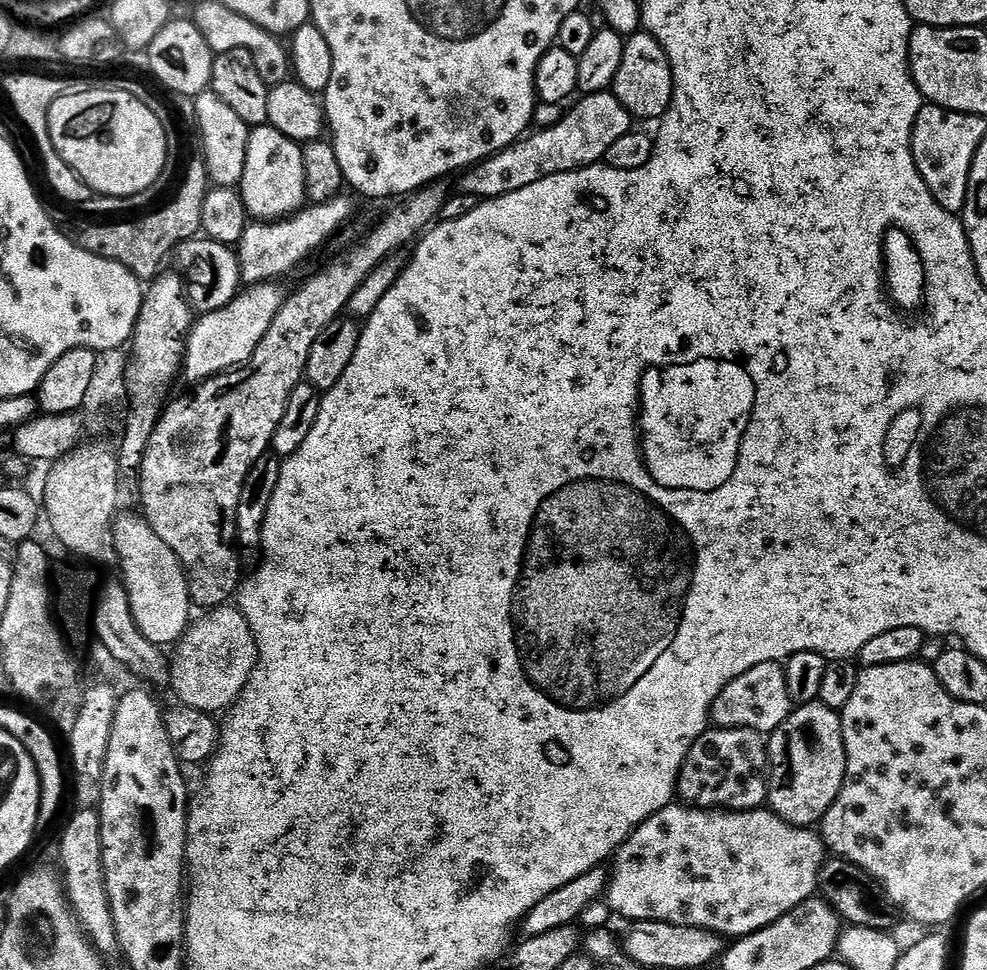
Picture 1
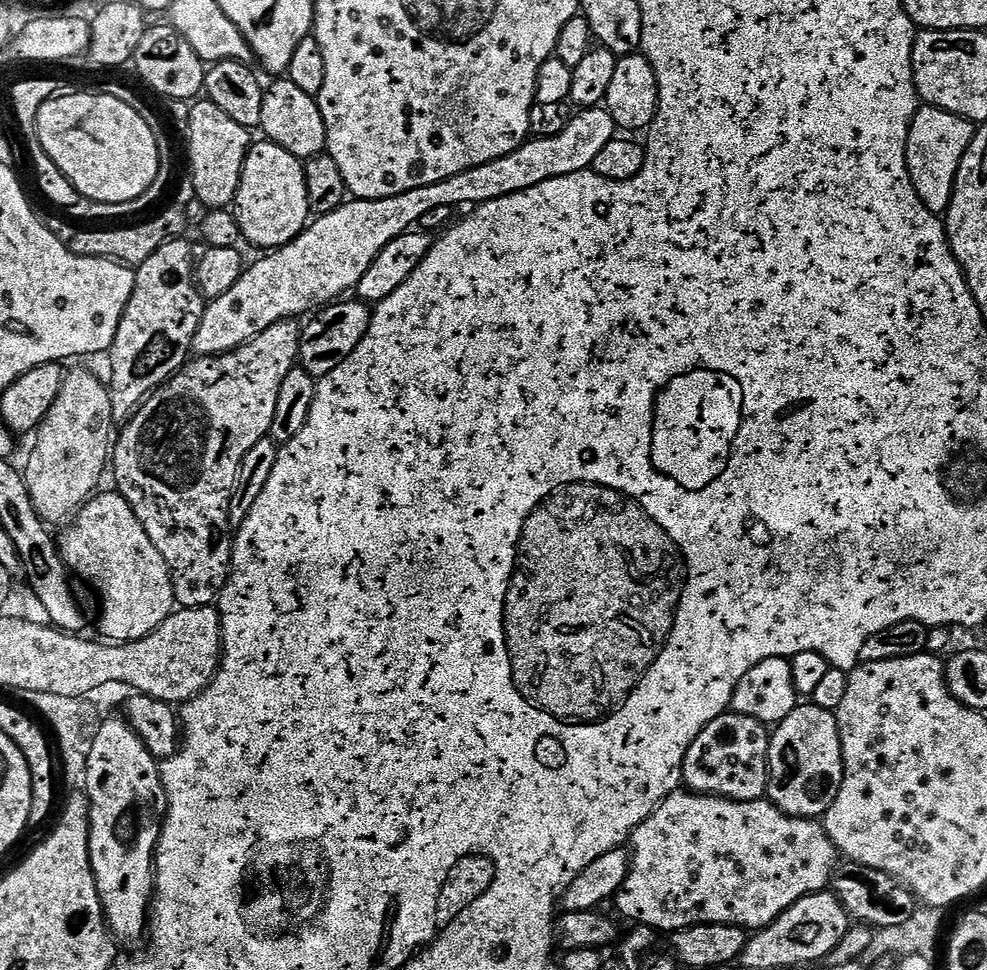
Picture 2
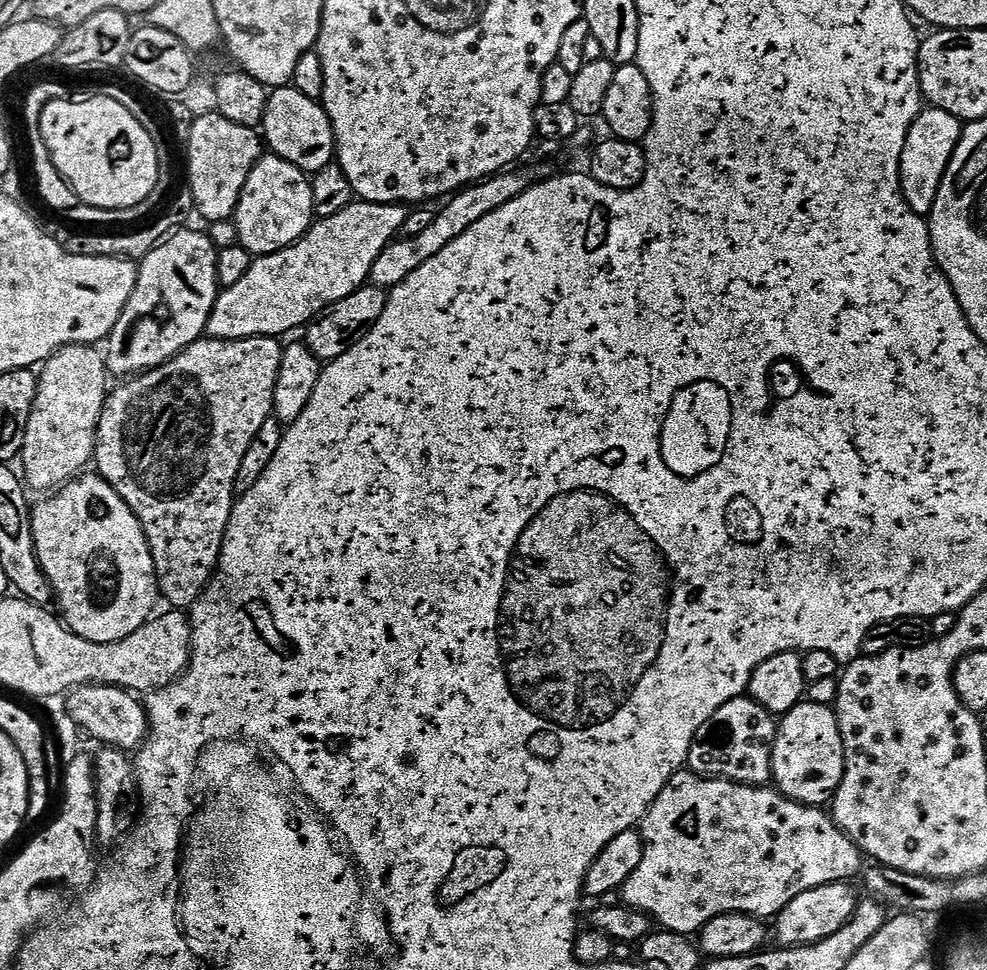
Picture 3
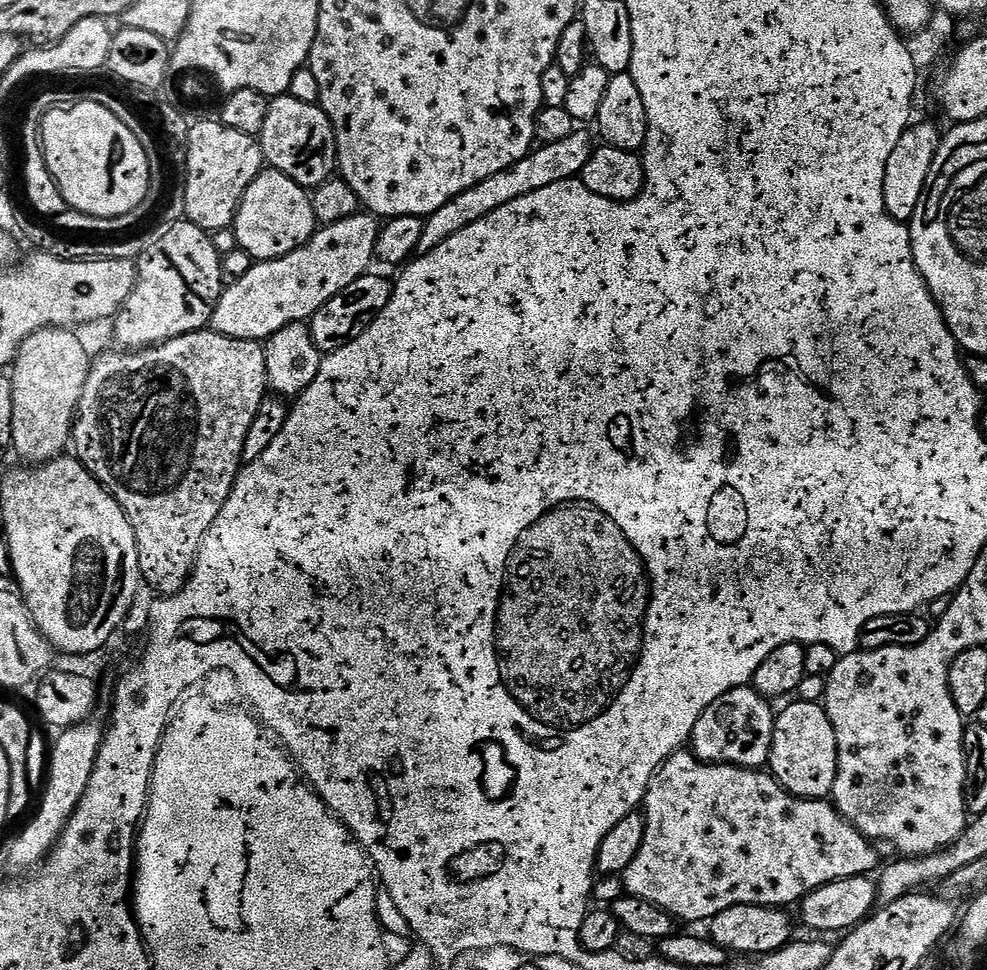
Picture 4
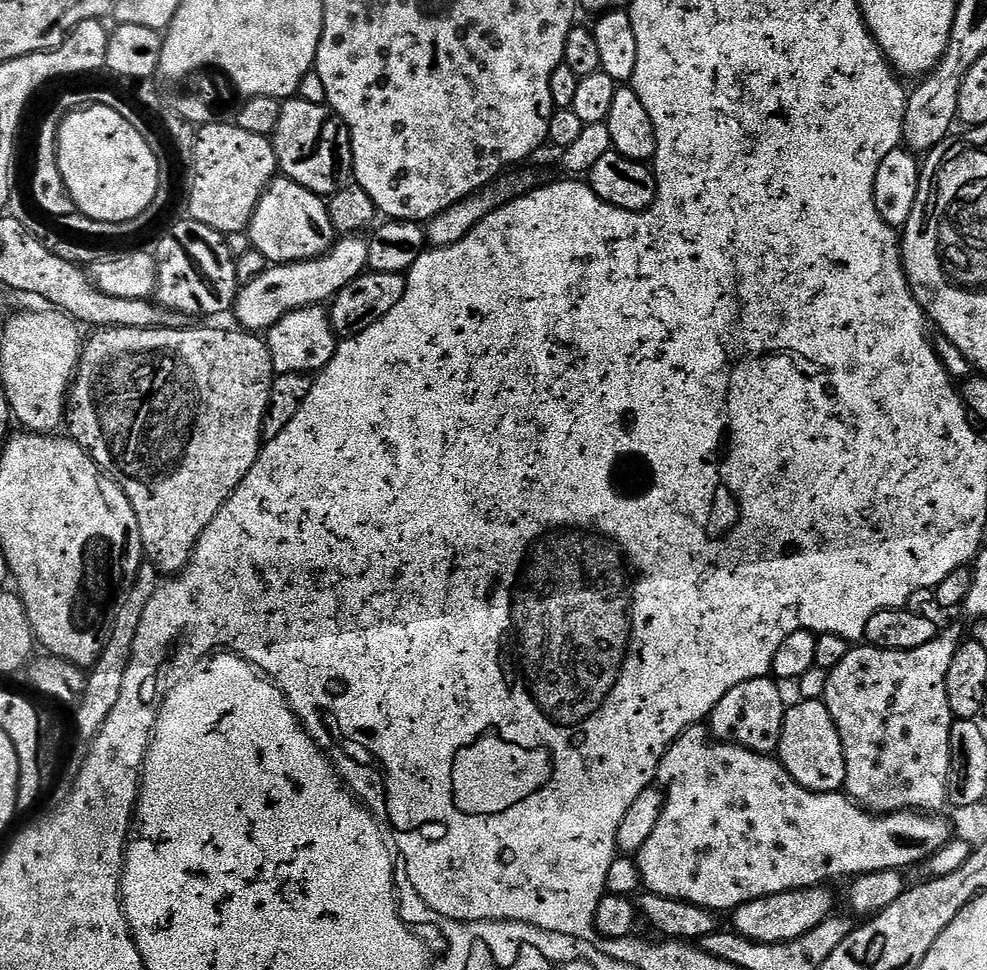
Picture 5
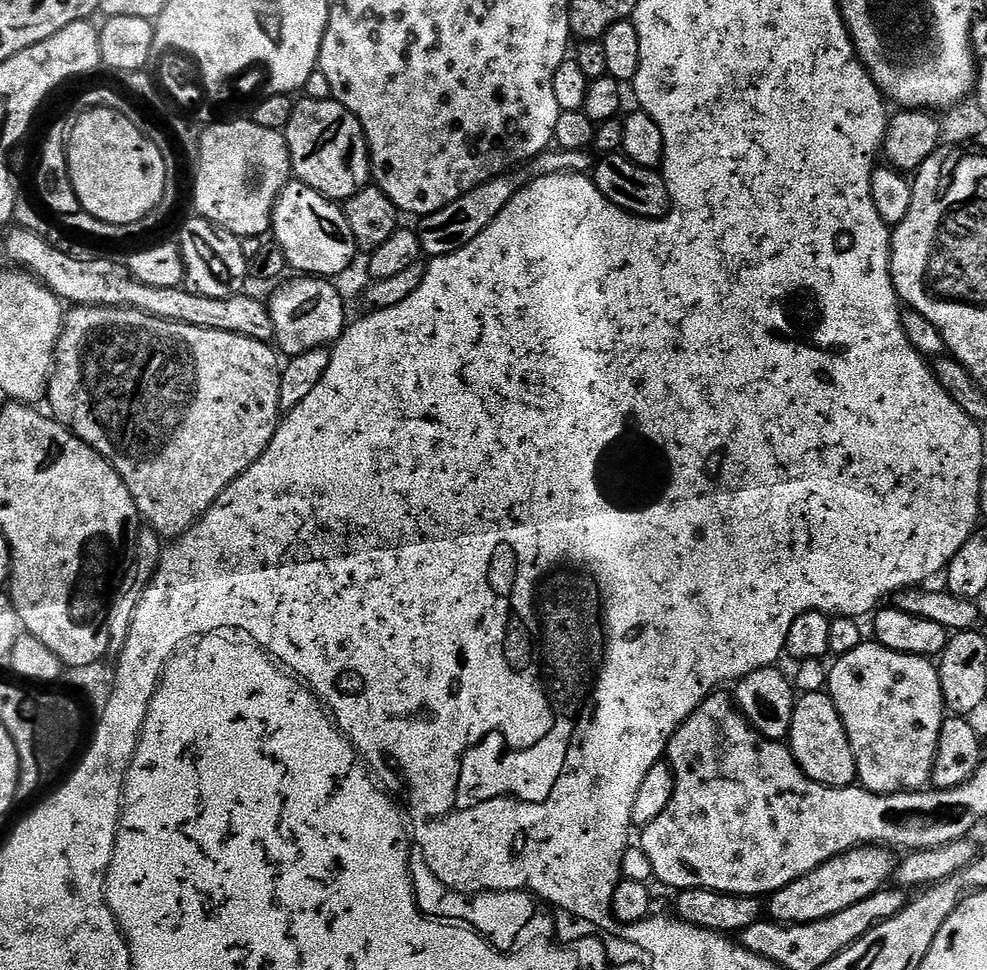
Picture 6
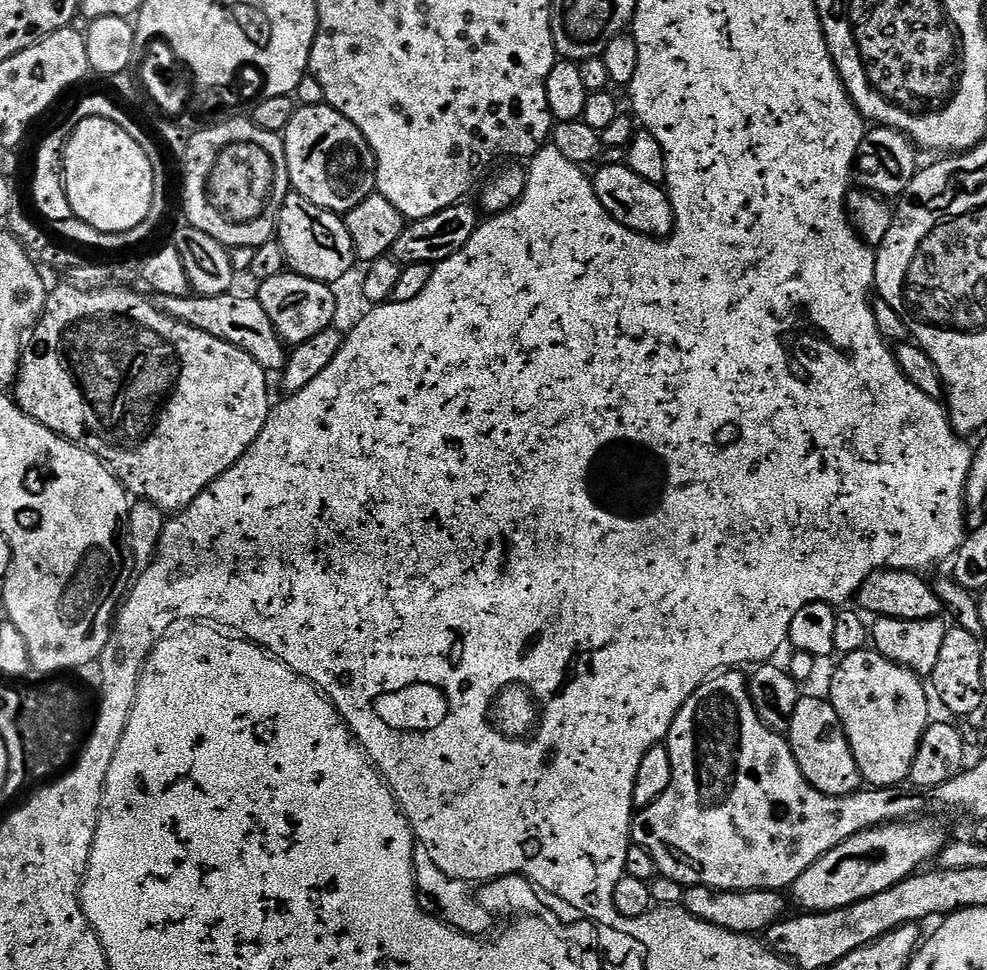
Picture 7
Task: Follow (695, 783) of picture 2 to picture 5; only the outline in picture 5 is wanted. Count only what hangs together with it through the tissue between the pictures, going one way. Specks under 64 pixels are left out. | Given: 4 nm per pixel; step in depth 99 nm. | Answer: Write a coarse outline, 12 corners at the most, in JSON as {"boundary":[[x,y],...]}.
{"boundary":[[781,685],[734,686],[710,717],[711,735],[775,753],[786,711]]}

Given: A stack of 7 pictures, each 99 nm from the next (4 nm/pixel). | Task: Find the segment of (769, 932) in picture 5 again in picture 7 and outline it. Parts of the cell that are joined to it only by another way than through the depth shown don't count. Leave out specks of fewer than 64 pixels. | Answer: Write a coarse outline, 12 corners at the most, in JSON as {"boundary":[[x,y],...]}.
{"boundary":[[932,820],[846,838],[793,882],[817,913],[850,907],[935,861]]}

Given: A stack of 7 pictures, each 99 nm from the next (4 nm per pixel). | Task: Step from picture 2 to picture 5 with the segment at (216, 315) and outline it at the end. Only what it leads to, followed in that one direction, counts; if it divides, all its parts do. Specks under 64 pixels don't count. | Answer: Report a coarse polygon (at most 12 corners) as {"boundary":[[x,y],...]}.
{"boundary":[[368,240],[268,266],[235,297],[253,334],[331,301],[367,268]]}

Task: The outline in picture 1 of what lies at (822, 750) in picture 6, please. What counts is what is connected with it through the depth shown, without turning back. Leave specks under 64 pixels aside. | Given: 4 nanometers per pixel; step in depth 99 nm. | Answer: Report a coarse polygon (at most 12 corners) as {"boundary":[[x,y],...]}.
{"boundary":[[799,705],[771,733],[768,799],[816,826],[846,774],[840,712]]}

